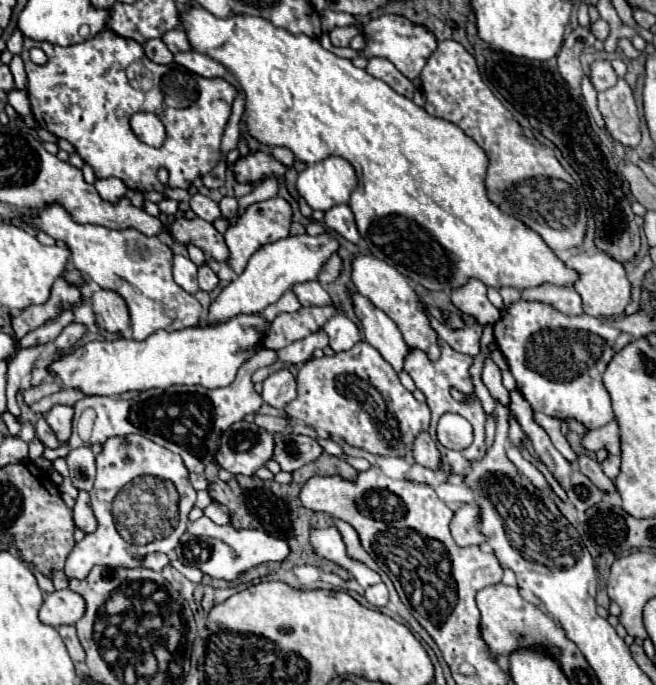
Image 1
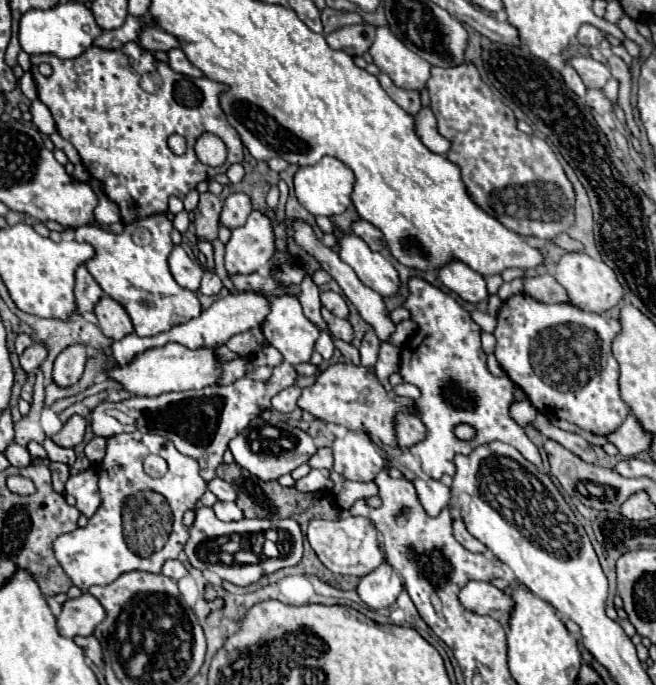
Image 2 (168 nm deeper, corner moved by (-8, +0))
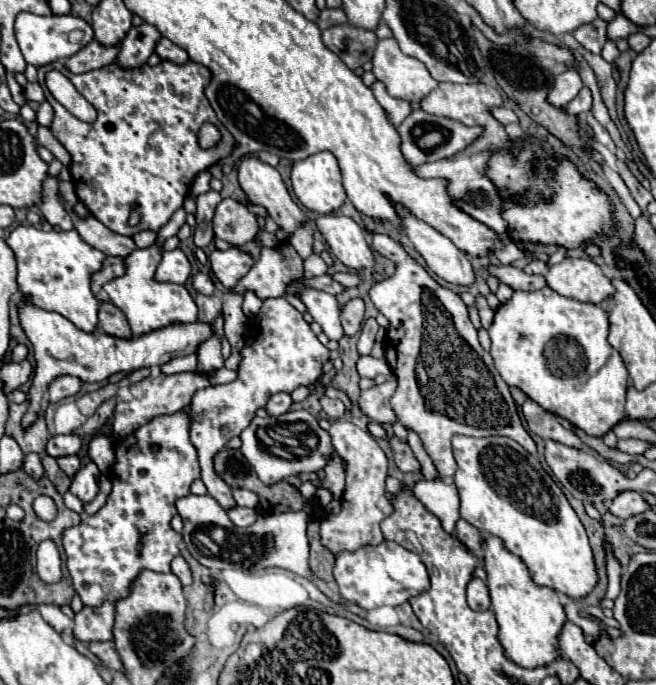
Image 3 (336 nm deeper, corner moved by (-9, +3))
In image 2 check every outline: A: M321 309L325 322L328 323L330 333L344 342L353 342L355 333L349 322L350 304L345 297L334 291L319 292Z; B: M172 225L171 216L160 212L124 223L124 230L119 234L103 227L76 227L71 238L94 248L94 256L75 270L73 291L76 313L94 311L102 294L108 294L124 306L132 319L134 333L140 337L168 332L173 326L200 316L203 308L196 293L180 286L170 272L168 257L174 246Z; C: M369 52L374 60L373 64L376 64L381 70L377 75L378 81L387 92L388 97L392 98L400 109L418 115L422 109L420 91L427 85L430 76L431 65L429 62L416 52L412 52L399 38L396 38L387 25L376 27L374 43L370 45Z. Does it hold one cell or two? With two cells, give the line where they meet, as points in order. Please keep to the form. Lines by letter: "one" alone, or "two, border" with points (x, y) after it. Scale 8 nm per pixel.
A: two, border (323, 307), (326, 307), (339, 317), (348, 319)
B: two, border (83, 264), (93, 278), (103, 292)
C: two, border (380, 71), (383, 71), (399, 87), (417, 89), (419, 91)

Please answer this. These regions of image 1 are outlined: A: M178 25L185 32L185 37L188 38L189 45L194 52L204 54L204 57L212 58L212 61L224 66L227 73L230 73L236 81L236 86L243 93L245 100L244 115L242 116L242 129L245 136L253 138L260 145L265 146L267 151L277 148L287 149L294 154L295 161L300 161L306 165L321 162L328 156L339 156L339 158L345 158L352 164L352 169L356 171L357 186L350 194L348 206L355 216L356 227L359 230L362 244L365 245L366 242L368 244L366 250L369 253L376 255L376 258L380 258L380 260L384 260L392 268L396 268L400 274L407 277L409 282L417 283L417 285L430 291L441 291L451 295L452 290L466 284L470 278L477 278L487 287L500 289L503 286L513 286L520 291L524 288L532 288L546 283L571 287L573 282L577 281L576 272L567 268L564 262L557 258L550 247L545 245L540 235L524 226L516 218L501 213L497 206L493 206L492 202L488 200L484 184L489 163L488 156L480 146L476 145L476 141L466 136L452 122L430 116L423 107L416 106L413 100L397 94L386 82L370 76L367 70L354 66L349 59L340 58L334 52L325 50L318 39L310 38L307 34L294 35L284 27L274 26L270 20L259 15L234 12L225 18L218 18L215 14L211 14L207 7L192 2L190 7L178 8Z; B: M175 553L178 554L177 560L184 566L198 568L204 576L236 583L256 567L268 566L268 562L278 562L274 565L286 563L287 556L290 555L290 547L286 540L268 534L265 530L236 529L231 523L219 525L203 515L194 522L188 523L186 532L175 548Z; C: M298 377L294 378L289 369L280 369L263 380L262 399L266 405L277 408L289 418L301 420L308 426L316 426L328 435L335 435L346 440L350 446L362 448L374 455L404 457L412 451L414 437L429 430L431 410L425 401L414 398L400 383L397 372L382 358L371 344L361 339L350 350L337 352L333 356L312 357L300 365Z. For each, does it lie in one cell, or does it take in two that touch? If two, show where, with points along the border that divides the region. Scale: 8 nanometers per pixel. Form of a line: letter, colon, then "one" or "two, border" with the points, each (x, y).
A: one
B: one
C: two, border (296, 378), (295, 398), (285, 406), (283, 413)

